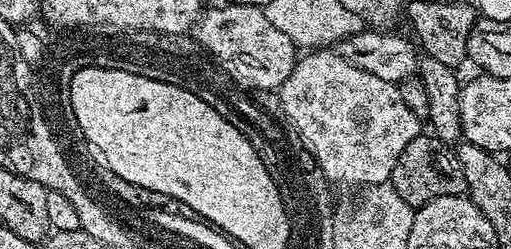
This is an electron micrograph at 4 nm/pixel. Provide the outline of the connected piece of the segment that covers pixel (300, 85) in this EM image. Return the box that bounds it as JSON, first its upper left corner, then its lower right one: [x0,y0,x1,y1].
[278,49,422,185]

